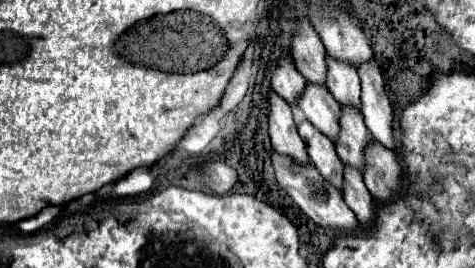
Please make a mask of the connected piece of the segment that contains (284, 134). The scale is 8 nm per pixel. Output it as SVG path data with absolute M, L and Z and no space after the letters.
M268 93L268 133L272 139L272 147L282 153L290 155L300 163L310 161L306 153L306 145L296 131L296 123L292 119L292 107L278 97L278 93Z

